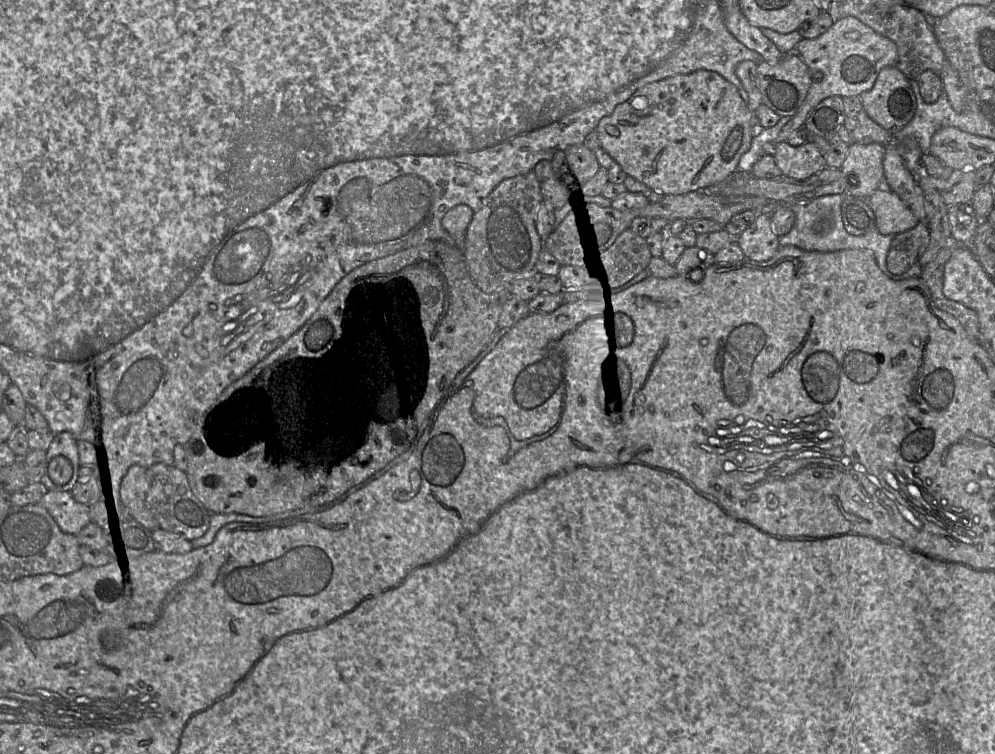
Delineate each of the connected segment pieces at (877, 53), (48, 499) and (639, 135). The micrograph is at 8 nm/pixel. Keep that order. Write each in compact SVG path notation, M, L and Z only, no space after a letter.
M852 16L839 19L817 38L801 39L795 53L807 65L811 74L811 85L798 111L781 129L775 145L785 141L793 131L803 129L810 112L825 98L859 97L869 91L882 69L897 66L898 57L897 47L893 41Z
M47 491L39 503L64 533L77 535L90 523L89 506L77 502L69 491Z
M700 69L640 87L602 118L595 131L600 147L628 176L658 193L679 195L704 190L734 173L741 156L750 148L756 129L754 111L750 110L737 88L720 74Z

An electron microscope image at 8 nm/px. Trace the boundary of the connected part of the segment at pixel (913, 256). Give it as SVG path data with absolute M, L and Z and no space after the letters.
M925 222L919 223L912 229L896 234L886 258L886 266L890 273L901 275L918 262L930 239L929 229Z

